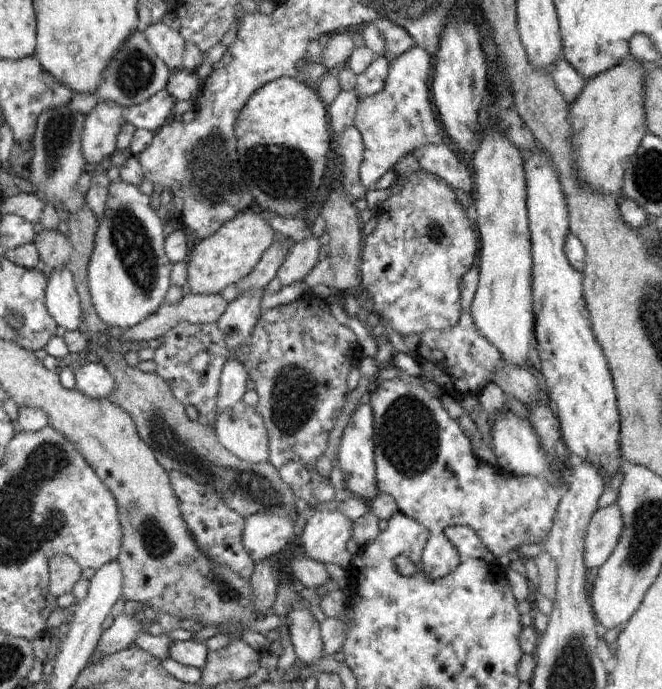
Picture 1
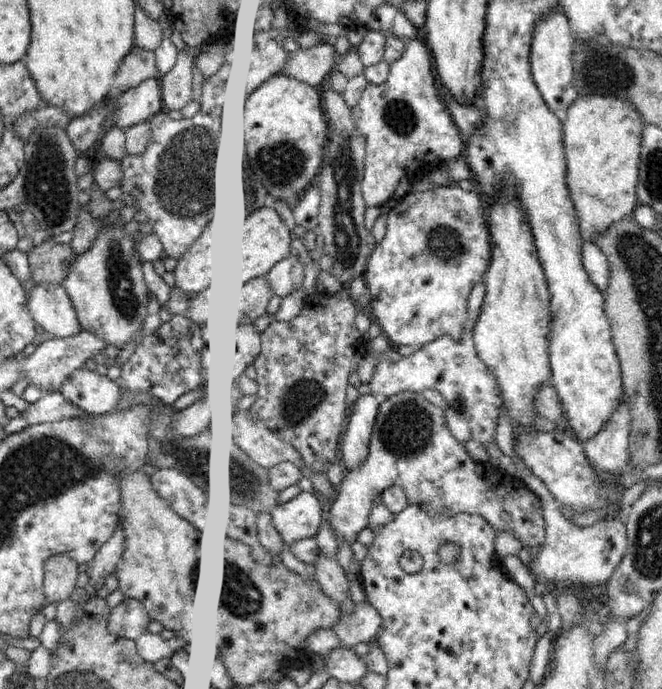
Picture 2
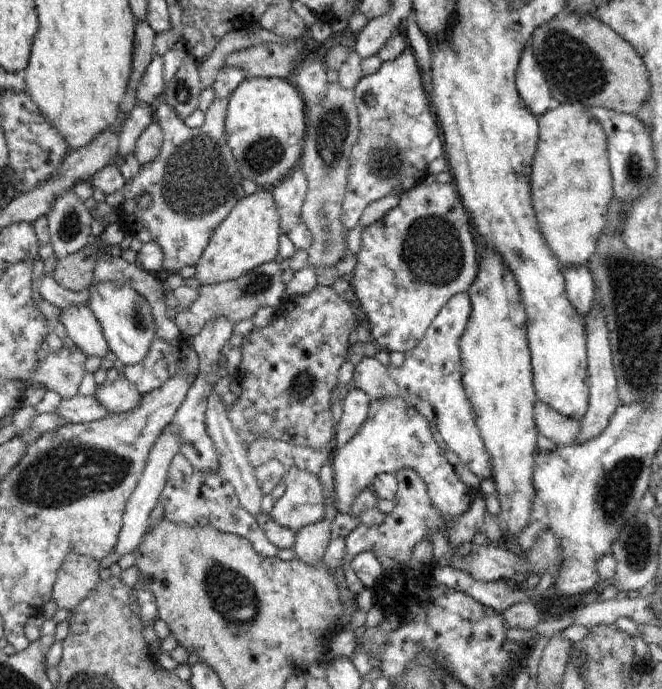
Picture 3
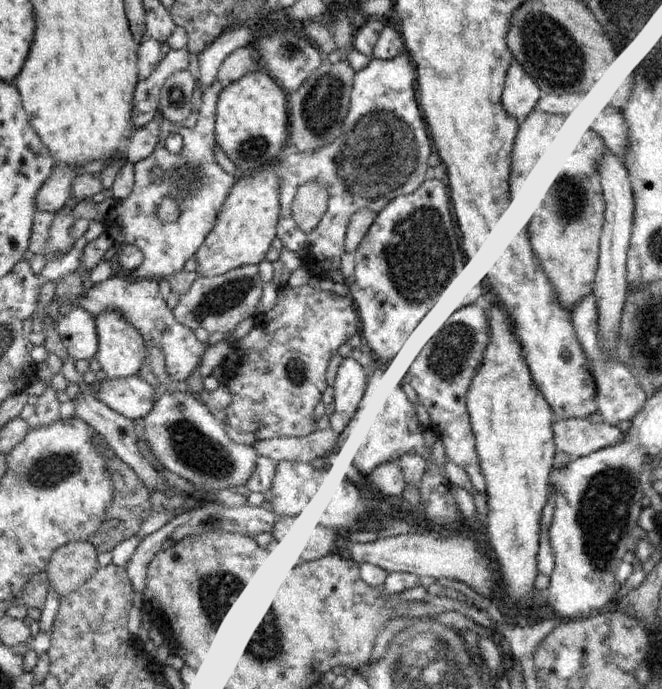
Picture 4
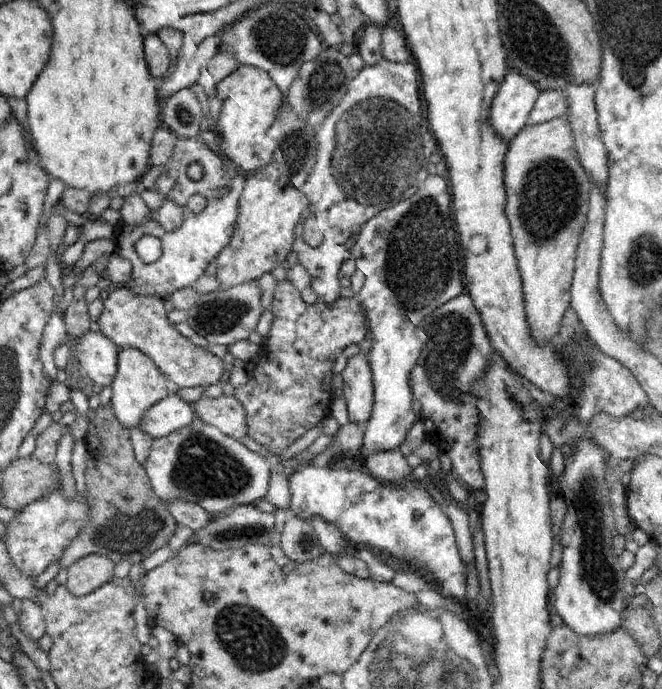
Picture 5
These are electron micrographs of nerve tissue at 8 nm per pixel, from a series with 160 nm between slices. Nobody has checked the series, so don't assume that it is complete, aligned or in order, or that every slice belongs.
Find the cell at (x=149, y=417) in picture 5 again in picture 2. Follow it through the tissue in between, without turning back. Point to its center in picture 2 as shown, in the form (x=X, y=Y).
(x=91, y=391)

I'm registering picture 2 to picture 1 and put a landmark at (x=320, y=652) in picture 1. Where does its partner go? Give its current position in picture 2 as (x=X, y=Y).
(x=336, y=654)

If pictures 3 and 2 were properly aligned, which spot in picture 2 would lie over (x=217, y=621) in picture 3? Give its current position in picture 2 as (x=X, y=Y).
(x=228, y=622)

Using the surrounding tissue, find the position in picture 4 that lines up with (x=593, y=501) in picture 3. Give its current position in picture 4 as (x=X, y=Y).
(x=598, y=504)

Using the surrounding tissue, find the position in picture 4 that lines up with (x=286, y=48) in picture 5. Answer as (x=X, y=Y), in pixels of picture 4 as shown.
(x=286, y=52)

